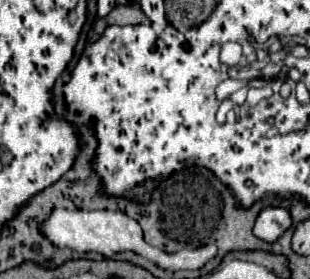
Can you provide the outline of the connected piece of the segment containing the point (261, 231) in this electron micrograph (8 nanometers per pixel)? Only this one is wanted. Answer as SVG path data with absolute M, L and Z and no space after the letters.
M266 207L254 225L254 235L266 243L274 243L282 237L286 229L292 227L292 219L282 207Z

